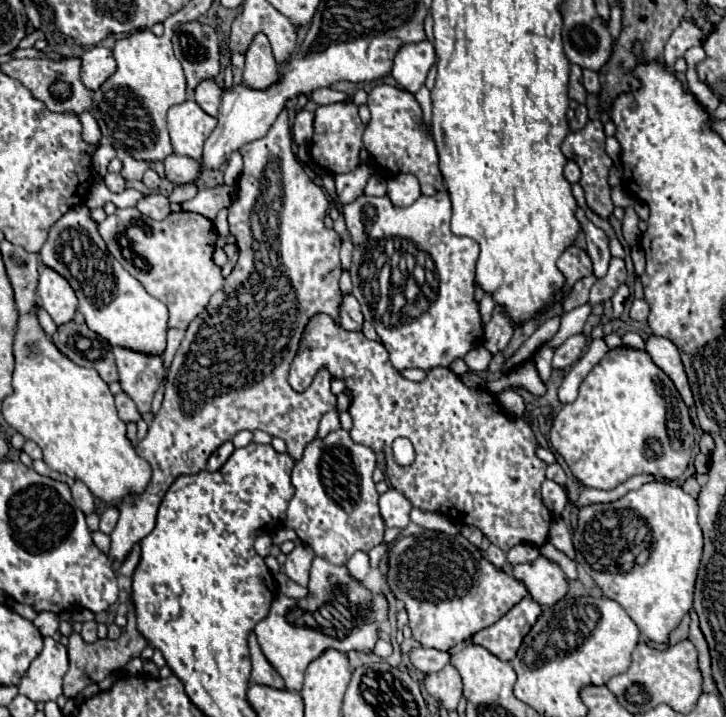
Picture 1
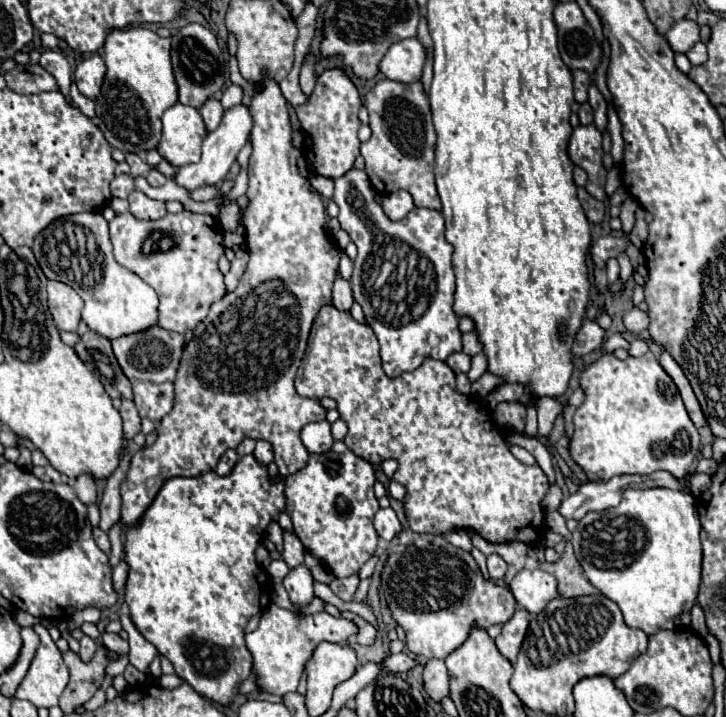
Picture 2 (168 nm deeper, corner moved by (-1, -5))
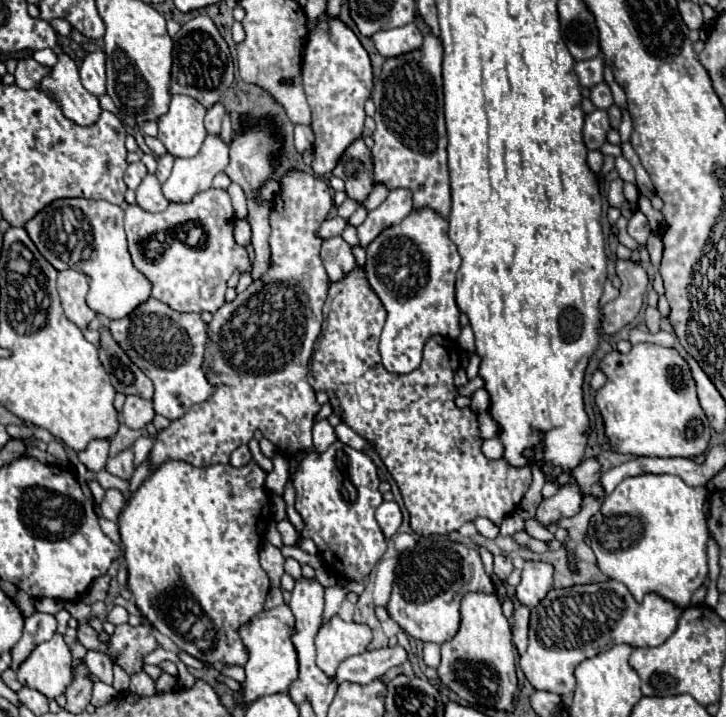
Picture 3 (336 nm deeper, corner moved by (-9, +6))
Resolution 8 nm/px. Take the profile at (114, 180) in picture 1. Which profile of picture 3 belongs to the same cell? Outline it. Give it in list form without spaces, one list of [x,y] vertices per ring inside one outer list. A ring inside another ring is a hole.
[[[135,162],[135,164],[129,164],[127,172],[125,172],[125,184],[135,190],[139,186],[139,182],[147,176],[147,168],[143,162]]]

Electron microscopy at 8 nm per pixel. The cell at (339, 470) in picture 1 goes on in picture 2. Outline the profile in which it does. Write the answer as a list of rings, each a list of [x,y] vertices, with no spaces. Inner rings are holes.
[[[335,441],[335,445],[327,453],[309,455],[307,467],[299,469],[295,475],[285,479],[285,497],[287,497],[287,513],[293,521],[293,529],[305,549],[319,559],[335,577],[349,577],[357,573],[369,557],[377,549],[379,535],[373,527],[373,517],[379,509],[377,497],[373,495],[375,471],[369,461],[357,457],[343,441]]]

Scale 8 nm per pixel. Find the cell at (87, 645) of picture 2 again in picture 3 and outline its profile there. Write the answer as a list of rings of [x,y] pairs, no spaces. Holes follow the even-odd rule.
[[[89,652],[85,656],[85,664],[89,668],[91,674],[95,674],[101,682],[105,684],[113,684],[113,664],[105,654],[99,652]]]

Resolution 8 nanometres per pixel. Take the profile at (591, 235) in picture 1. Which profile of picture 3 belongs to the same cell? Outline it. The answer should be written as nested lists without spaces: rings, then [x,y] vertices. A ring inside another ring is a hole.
[[[637,210],[637,212],[631,216],[627,230],[629,230],[629,234],[631,234],[641,246],[645,246],[649,234],[651,234],[651,228],[649,228],[649,220],[647,220],[647,216],[645,216],[641,210]]]

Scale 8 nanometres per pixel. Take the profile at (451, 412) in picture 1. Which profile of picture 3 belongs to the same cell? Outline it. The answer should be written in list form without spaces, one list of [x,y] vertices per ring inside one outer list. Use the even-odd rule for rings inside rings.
[[[355,266],[343,280],[329,286],[322,311],[322,330],[310,363],[311,386],[315,392],[327,392],[333,414],[365,438],[385,462],[401,490],[411,530],[421,536],[449,534],[479,516],[501,524],[503,516],[515,512],[531,484],[531,468],[513,468],[505,460],[487,460],[483,456],[475,412],[471,408],[455,406],[457,390],[453,386],[453,374],[461,364],[457,344],[445,336],[431,336],[423,348],[423,362],[417,370],[409,374],[387,372],[377,348],[387,312],[379,296],[375,296],[367,284],[365,270],[359,266]]]

